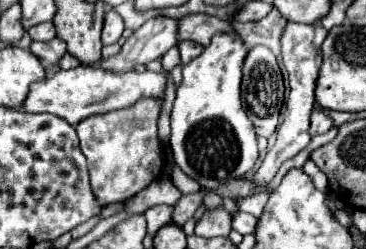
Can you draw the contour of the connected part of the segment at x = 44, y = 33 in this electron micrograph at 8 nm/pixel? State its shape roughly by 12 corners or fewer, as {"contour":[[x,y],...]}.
{"contour":[[51,21],[31,27],[33,41],[57,37]]}

